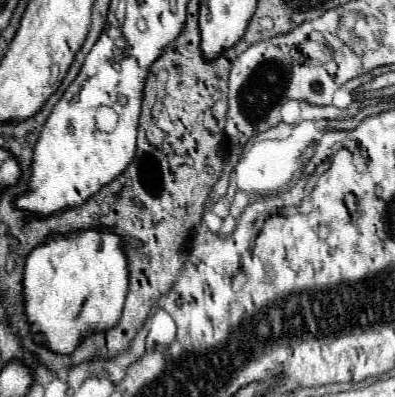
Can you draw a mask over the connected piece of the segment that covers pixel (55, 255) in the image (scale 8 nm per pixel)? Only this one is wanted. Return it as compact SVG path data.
M77 231L69 235L51 235L47 243L35 247L29 253L23 271L23 309L33 341L59 355L73 353L85 337L101 333L103 329L111 329L119 321L127 295L127 283L127 259L121 251L121 239L117 235L107 231Z

